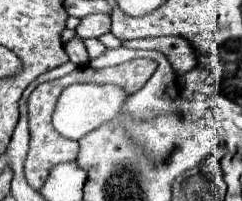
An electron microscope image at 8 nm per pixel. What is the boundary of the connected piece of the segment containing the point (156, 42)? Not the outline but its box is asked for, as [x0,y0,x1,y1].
[124,37,196,75]

